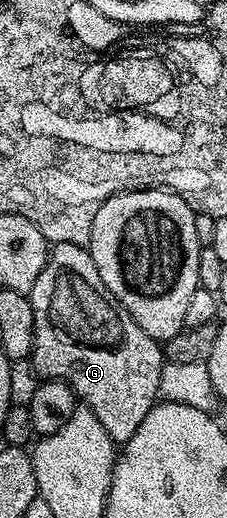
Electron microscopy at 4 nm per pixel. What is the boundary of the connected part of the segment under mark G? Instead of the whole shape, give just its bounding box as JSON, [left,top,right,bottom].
[28,244,163,446]

